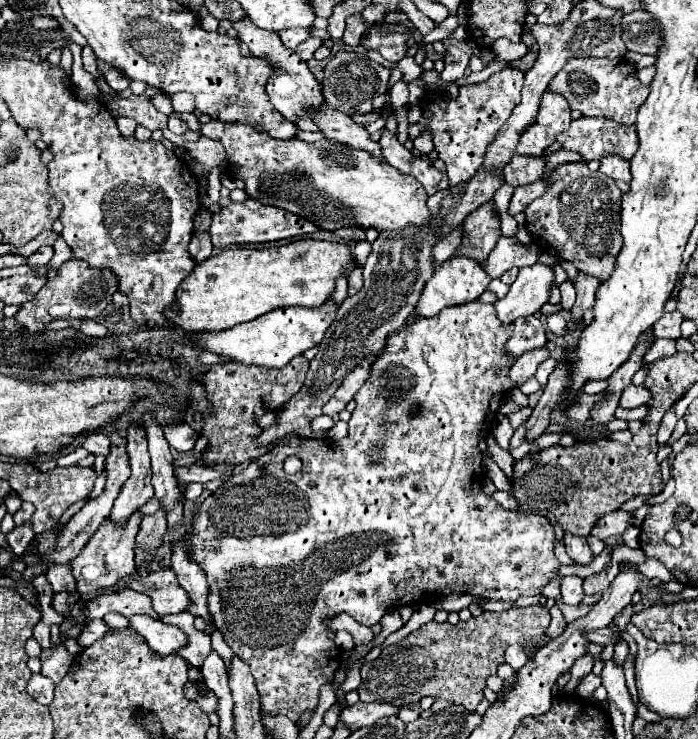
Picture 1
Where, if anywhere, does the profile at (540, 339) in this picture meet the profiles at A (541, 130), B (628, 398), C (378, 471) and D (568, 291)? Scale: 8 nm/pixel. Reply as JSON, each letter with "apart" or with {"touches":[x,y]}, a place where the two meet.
{"A":"apart","B":"apart","C":{"touches":[506,342]},"D":"apart"}

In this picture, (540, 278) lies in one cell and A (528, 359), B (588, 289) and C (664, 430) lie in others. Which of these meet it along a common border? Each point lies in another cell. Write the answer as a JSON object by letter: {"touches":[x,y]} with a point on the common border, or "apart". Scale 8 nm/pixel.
{"A":"apart","B":"apart","C":"apart"}

